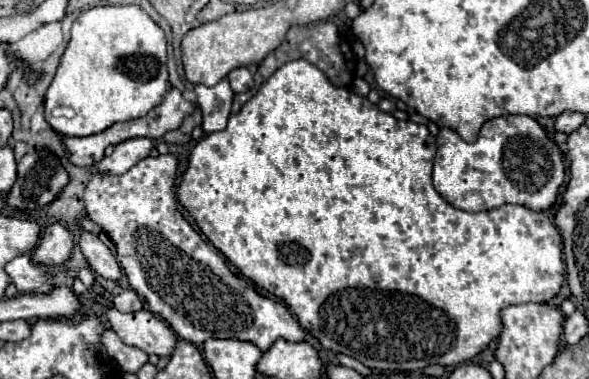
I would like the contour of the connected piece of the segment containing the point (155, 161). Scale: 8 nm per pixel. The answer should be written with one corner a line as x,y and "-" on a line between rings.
149,155
141,159
135,167
131,167
125,175
101,175
95,173
89,185
85,187
85,209
87,217
97,223
115,243
119,263
127,275
129,285
143,295
151,313
163,319
179,339
191,343
203,343
205,339
239,339
257,345
261,351
269,349
279,337
301,343
305,341
305,329
297,323
297,319
289,313
289,309
273,301
269,297
259,295
251,285
239,279
229,271
217,249
207,245
201,235
183,219
177,211
177,203
173,199
177,175
177,157
173,155

